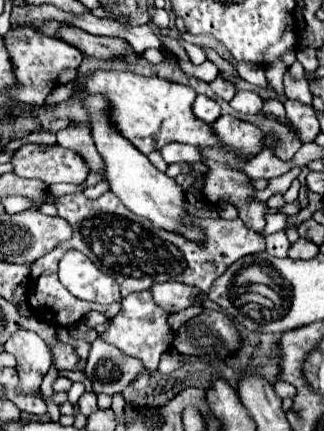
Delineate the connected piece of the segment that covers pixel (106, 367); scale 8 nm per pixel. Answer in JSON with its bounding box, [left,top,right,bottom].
[84,337,144,395]

